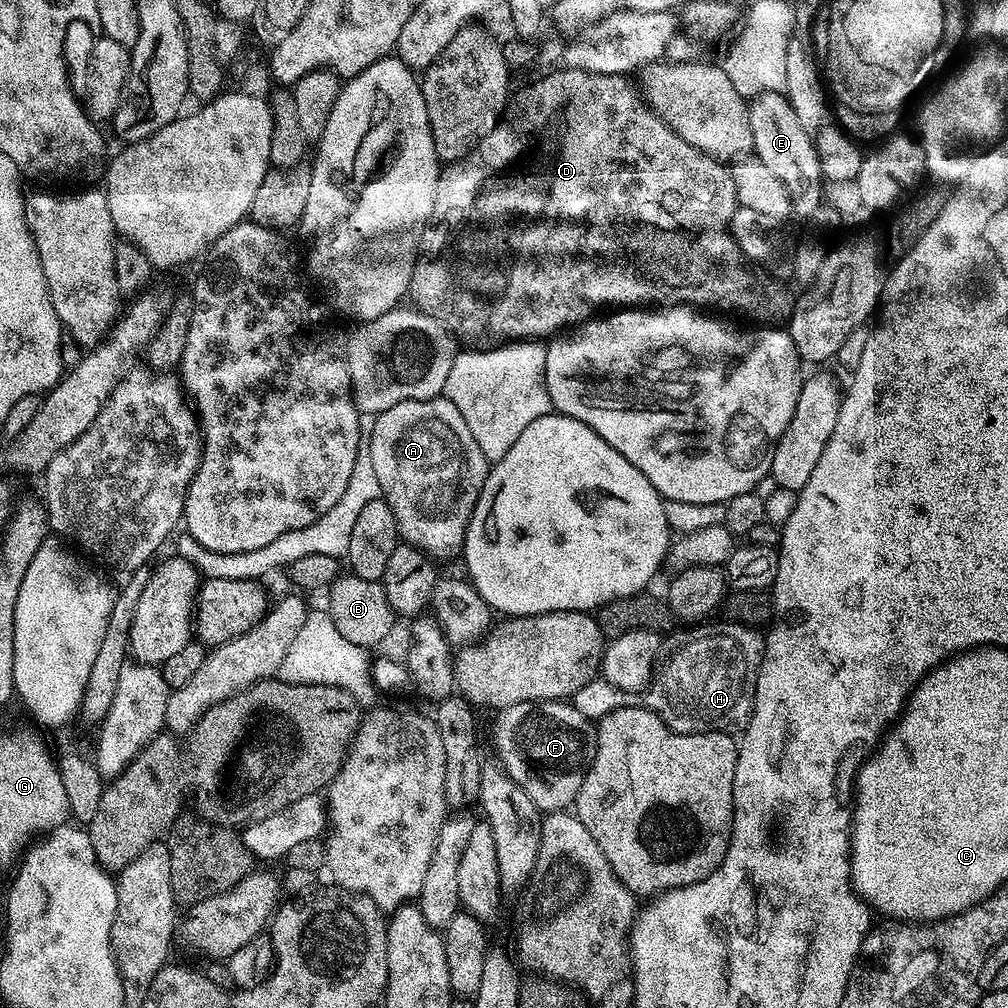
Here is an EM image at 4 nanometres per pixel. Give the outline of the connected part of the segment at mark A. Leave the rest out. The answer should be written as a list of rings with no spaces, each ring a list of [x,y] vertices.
[[[443,395],[432,400],[407,400],[390,406],[390,410],[377,412],[373,434],[366,439],[375,477],[381,487],[382,499],[394,510],[401,541],[414,548],[421,548],[434,558],[459,553],[464,546],[464,535],[472,517],[478,494],[488,477],[490,461],[478,450],[466,418],[458,406]]]

